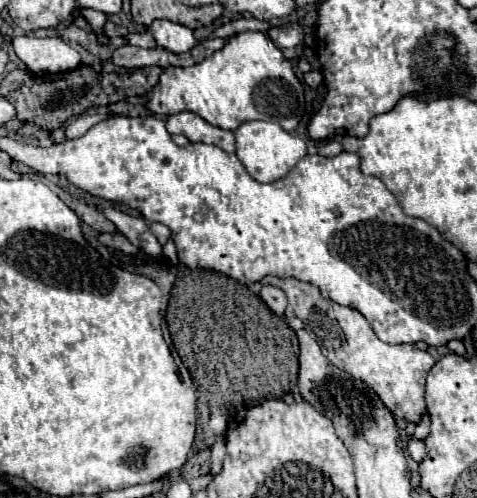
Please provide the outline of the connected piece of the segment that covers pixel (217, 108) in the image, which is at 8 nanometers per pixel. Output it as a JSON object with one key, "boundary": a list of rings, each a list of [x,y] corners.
{"boundary":[[[239,32],[229,38],[221,50],[189,68],[165,68],[159,76],[157,86],[147,92],[147,110],[151,110],[153,114],[171,116],[189,110],[201,116],[205,122],[223,130],[237,130],[239,124],[247,120],[267,120],[281,124],[287,132],[291,132],[297,128],[303,116],[303,106],[303,86],[297,80],[291,62],[283,56],[281,48],[277,48],[275,42],[263,32]]]}

